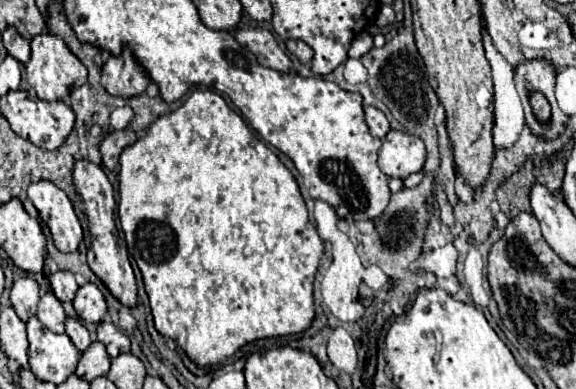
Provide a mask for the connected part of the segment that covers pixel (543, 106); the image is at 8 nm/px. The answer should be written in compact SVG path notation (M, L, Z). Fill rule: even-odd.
M534 93L530 97L530 103L532 103L532 109L534 109L534 113L536 113L536 117L538 117L540 123L544 123L544 121L550 119L550 105L548 105L548 101L540 93Z

